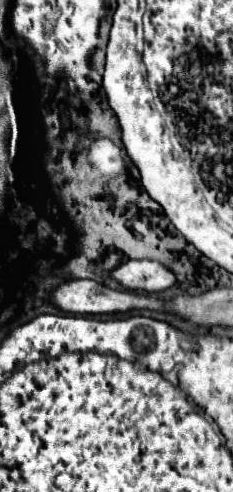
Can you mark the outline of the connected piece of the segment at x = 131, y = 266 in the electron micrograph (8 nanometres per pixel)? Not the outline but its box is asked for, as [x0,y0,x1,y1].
[111,261,175,293]

